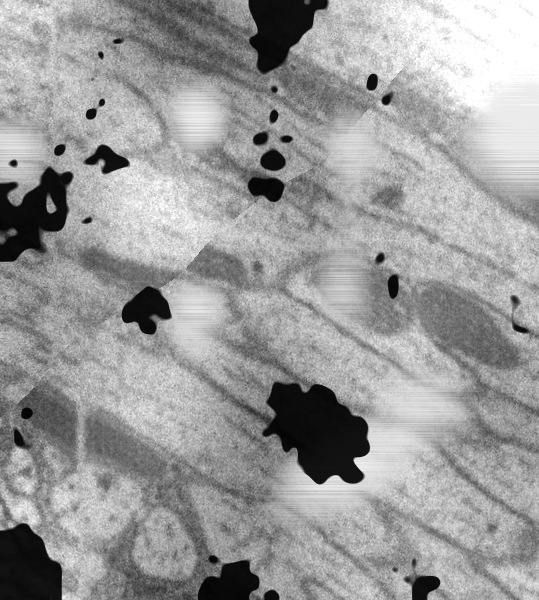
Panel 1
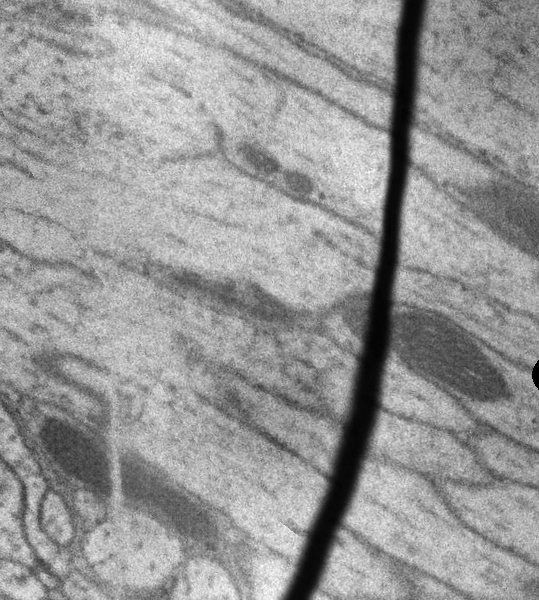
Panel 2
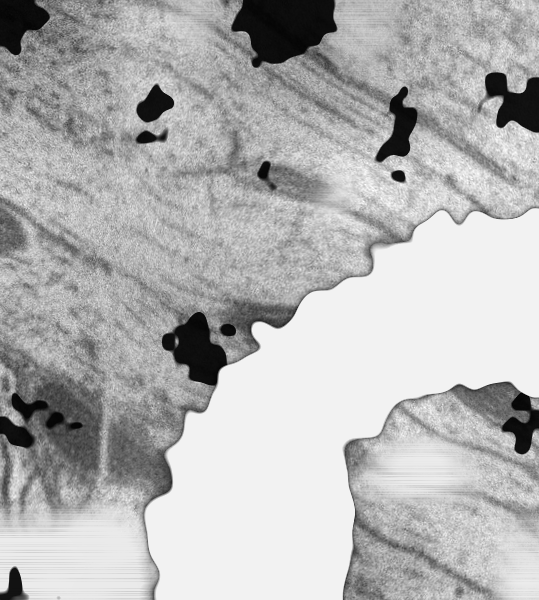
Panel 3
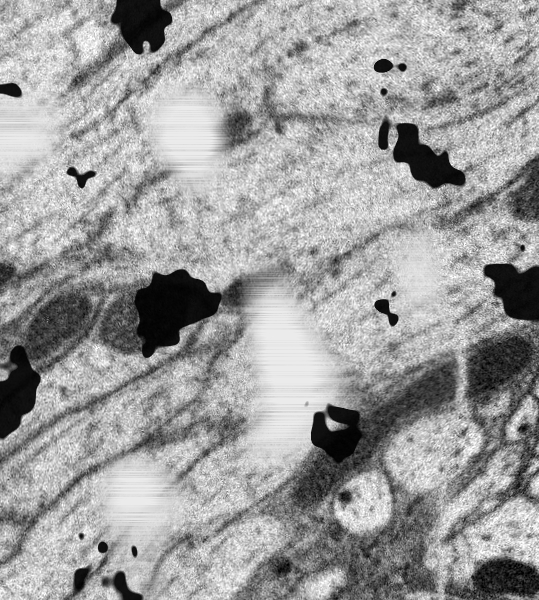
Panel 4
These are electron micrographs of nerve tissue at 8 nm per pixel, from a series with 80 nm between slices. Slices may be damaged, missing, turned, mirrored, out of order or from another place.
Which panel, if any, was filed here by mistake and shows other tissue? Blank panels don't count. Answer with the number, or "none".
none

